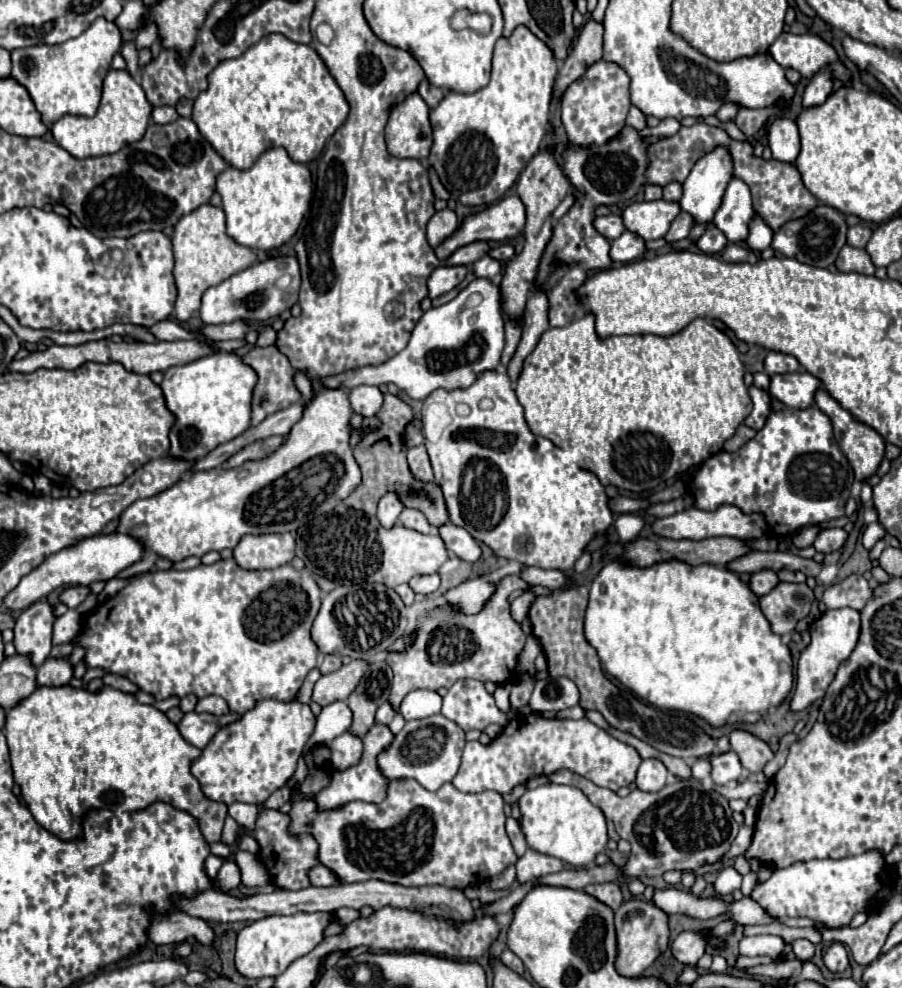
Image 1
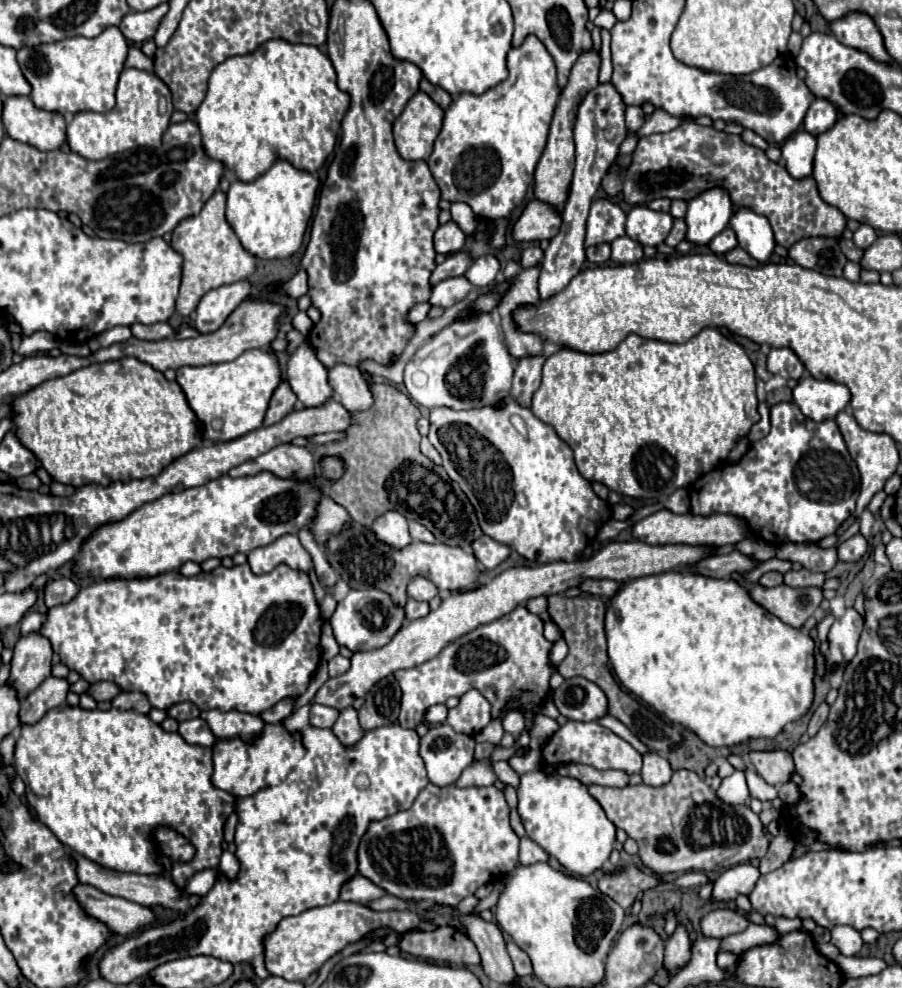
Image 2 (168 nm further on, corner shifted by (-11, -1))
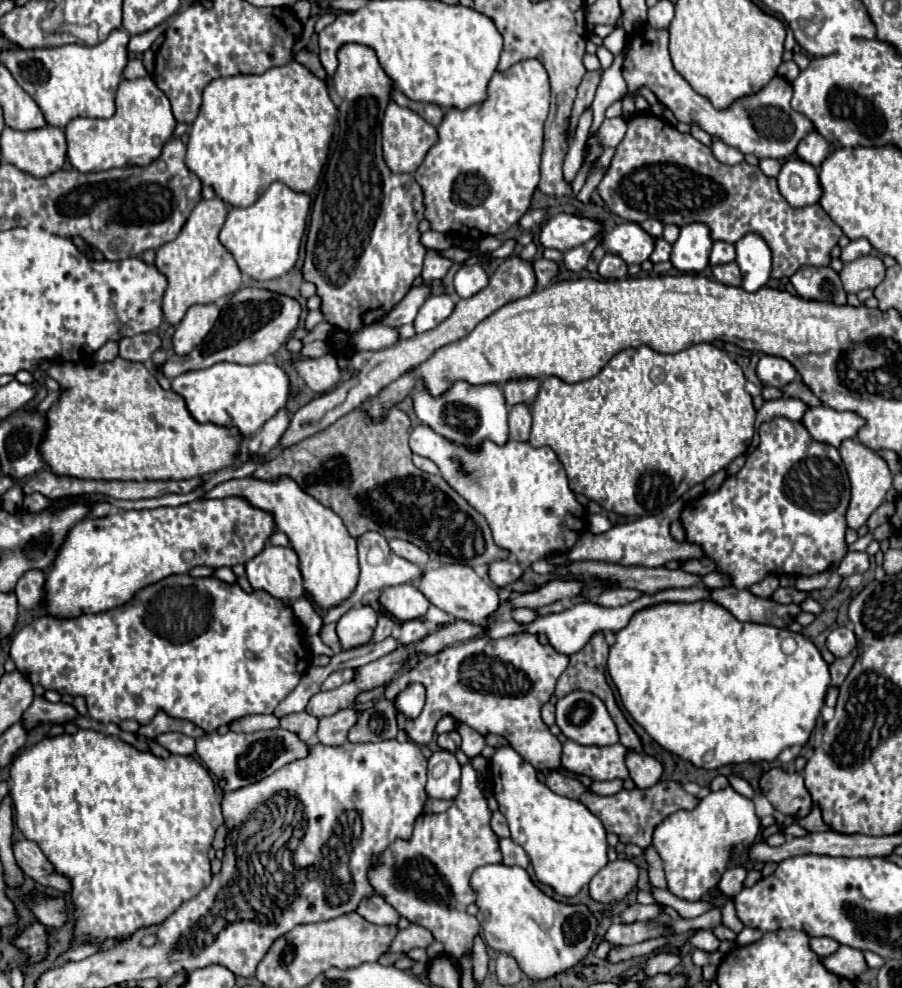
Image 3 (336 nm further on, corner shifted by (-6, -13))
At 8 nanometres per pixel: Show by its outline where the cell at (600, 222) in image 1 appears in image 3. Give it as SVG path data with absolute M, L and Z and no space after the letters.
M601 235L591 239L591 241L587 241L587 243L583 243L583 247L575 247L575 249L567 251L565 257L563 257L563 267L567 271L573 271L573 273L583 271L587 261L589 261L589 257L591 257L591 253L593 253L593 249L597 247L597 243L601 243Z

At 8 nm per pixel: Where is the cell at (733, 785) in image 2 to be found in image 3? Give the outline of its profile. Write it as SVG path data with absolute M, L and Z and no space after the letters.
M727 787L721 791L711 791L707 797L703 797L693 811L675 811L659 827L653 831L653 847L657 849L663 865L665 865L665 879L667 879L667 891L677 895L685 901L699 901L705 893L715 889L721 881L721 875L727 871L727 867L733 863L733 857L743 853L757 837L759 833L759 817L755 815L753 801L739 795L735 789Z

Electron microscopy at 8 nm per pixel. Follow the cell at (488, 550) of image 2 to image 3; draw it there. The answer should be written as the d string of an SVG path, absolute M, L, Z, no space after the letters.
M503 559L503 561L491 563L487 575L489 575L489 579L491 579L493 585L505 587L505 585L521 579L523 577L523 569L519 567L519 563L513 563L511 559Z

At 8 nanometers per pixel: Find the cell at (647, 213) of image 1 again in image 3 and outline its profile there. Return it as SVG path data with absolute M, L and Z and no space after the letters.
M621 223L603 237L603 247L607 253L619 255L627 265L641 265L649 259L655 239L647 235L637 223Z

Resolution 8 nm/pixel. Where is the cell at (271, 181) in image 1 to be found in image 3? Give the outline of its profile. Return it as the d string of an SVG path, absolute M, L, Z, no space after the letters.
M273 183L251 207L231 207L219 233L221 245L233 255L239 271L255 281L269 281L289 273L297 259L301 239L307 227L311 199L307 193L295 193L283 183Z

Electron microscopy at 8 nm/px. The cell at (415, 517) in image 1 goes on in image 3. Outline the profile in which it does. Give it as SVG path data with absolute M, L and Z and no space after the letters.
M391 539L391 541L389 541L389 547L391 547L391 551L393 551L395 555L399 555L399 557L403 557L403 559L407 559L407 561L419 565L419 567L423 567L423 565L429 561L427 553L421 551L419 547L415 547L415 545L409 543L409 541Z

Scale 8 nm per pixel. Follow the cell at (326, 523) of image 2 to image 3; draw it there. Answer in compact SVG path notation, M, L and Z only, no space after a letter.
M253 477L233 479L213 487L201 499L225 499L225 497L247 499L253 507L267 511L275 519L275 527L287 535L289 545L295 549L299 557L303 585L315 607L329 611L353 595L359 581L355 539L347 533L339 515L323 507L311 495L307 495L293 479L289 477L281 477L277 481L257 481Z

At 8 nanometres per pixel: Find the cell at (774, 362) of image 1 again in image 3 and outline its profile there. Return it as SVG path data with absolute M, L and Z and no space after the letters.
M761 355L757 363L757 377L771 387L785 387L797 377L795 367L783 359L783 357L773 357L773 355Z

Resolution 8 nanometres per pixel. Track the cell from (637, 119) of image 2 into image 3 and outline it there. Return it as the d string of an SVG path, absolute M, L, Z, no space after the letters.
M615 117L615 119L605 119L599 127L599 141L603 147L617 147L619 141L623 139L627 131L627 119L625 117Z

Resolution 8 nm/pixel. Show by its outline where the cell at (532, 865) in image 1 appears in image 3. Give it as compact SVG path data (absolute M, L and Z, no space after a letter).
M507 837L499 839L499 851L503 855L503 863L505 865L517 865L517 867L523 867L523 869L529 865L527 853L523 851L523 847L519 847L517 843L513 843Z

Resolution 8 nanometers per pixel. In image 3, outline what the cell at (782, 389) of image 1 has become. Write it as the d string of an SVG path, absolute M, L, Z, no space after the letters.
M811 407L803 417L803 425L815 441L839 449L845 439L855 439L859 427L863 427L863 417L831 407Z

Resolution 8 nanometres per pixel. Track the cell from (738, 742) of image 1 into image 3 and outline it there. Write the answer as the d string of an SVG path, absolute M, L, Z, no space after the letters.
M771 769L761 777L761 789L773 807L795 819L807 817L813 807L813 799L803 783L801 773L785 773L783 769Z

